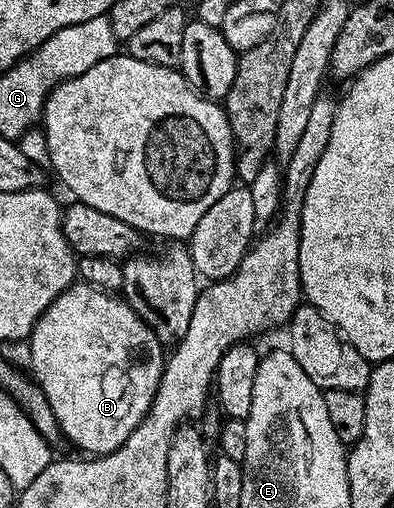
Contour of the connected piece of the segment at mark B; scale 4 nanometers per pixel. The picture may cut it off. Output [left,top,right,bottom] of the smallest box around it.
[29,280,165,456]

